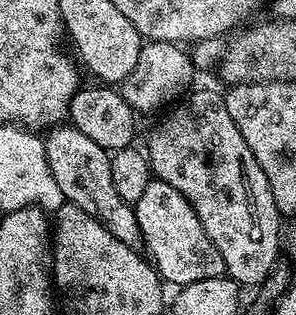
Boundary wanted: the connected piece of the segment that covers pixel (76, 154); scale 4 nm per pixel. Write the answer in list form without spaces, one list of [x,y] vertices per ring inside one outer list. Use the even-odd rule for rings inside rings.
[[[69,124],[53,127],[45,135],[44,141],[48,168],[52,168],[52,176],[56,176],[56,184],[60,184],[60,192],[64,192],[66,202],[88,212],[88,216],[104,224],[104,228],[108,228],[116,240],[128,244],[128,248],[141,251],[144,246],[142,229],[134,215],[133,205],[116,196],[116,188],[112,184],[110,154],[89,136],[84,136],[84,132]]]

